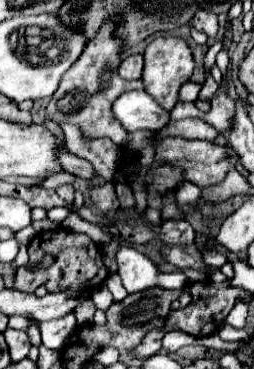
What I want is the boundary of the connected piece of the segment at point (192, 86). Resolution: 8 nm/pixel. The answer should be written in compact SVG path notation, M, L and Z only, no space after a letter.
M191 81L185 83L179 91L179 100L182 102L195 102L202 88L201 84Z

